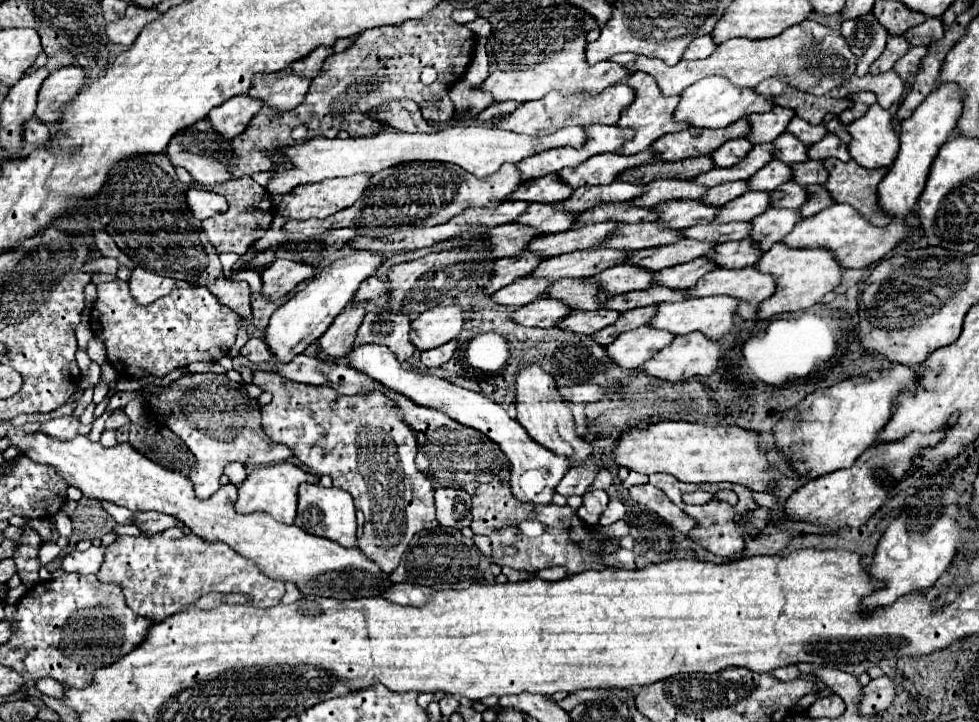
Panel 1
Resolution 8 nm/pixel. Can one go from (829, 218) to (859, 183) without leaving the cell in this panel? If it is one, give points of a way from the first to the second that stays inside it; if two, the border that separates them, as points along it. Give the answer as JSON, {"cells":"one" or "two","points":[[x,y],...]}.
{"cells":"two","points":[[836,203],[850,204],[854,209],[858,210],[859,214],[862,214],[862,217],[867,218],[875,226],[888,226],[894,219]]}

